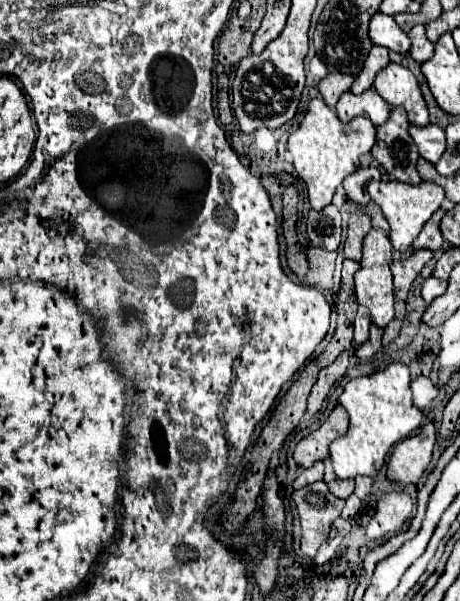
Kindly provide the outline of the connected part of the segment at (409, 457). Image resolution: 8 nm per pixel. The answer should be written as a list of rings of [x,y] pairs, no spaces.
[[[426,423],[416,435],[406,437],[406,441],[400,441],[388,459],[388,479],[398,481],[402,485],[416,483],[432,459],[434,443],[434,423]]]

